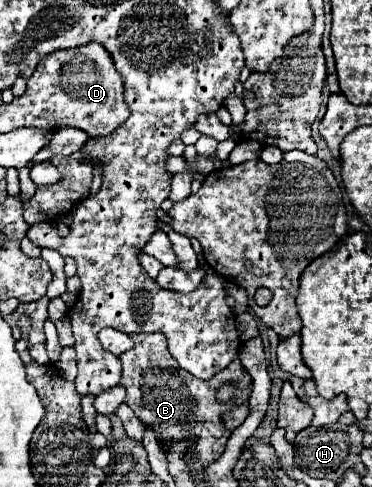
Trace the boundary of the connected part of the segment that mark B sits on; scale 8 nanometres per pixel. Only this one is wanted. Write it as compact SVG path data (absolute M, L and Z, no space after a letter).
M162 332L130 334L130 338L134 340L134 348L120 356L120 384L126 388L126 404L144 422L144 426L156 434L162 448L166 448L166 442L178 442L178 438L182 438L182 442L190 442L192 462L200 466L216 462L222 456L232 434L222 420L222 412L232 410L232 404L220 404L214 396L216 388L224 382L236 382L240 388L240 396L236 398L238 404L242 404L244 398L250 396L252 380L240 358L234 358L234 362L226 366L226 370L214 374L214 378L198 380L192 374L186 374L186 370L182 370L178 362L174 362L174 356L170 356L166 348L166 336Z

